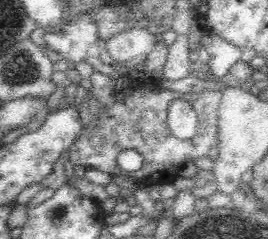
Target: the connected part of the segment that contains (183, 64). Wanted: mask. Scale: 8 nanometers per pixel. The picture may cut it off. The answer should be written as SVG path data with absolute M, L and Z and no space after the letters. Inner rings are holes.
M177 34L176 40L167 48L167 59L163 66L162 80L178 81L189 76L192 71L188 47L189 38L186 34Z

